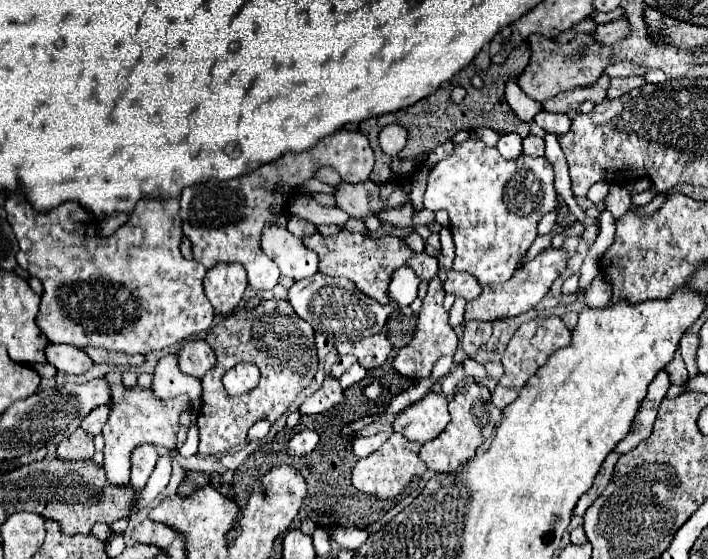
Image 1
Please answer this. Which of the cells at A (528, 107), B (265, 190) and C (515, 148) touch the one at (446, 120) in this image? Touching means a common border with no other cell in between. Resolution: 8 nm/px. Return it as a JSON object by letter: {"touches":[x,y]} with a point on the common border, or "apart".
{"A":{"touches":[509,104]},"B":{"touches":[368,142]},"C":{"touches":[513,132]}}

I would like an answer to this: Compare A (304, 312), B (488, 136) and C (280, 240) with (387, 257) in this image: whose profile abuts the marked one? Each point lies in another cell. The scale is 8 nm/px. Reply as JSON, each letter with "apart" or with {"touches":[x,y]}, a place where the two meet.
{"A":{"touches":[356,286]},"B":"apart","C":{"touches":[308,247]}}

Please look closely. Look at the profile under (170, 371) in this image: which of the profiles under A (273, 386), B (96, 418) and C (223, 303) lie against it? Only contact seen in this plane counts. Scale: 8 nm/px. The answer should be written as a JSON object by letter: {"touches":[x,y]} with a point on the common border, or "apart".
{"A":{"touches":[201,387]},"B":"apart","C":"apart"}

